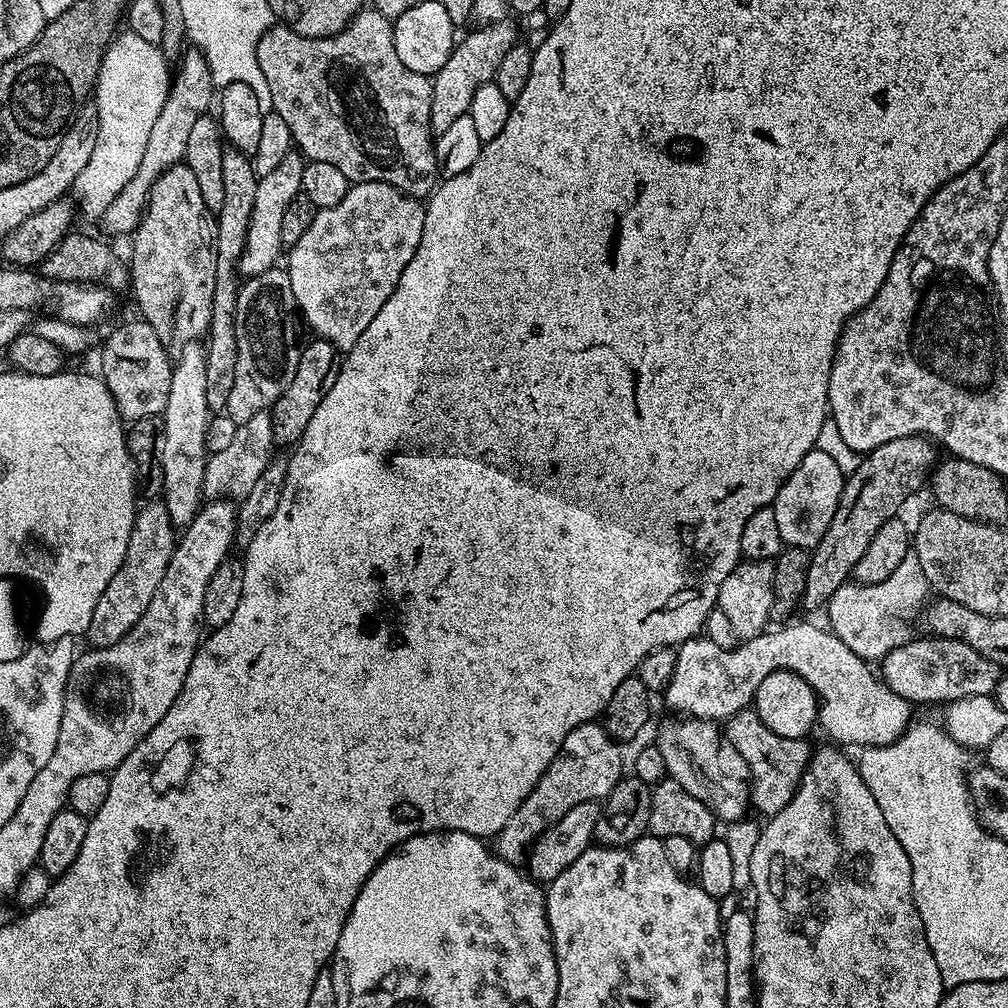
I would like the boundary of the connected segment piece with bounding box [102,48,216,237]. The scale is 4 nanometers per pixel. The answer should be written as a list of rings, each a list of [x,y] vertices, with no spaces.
[[[193,48],[185,49],[178,67],[180,67],[178,74],[175,73],[171,79],[166,102],[163,103],[162,111],[158,114],[153,129],[150,130],[146,152],[142,154],[141,165],[138,166],[137,173],[130,178],[130,182],[122,188],[121,194],[118,194],[118,197],[104,211],[102,225],[104,224],[106,231],[113,232],[116,236],[127,237],[136,231],[148,203],[149,190],[152,189],[157,178],[170,166],[183,161],[191,128],[198,122],[198,118],[209,111],[208,106],[211,102],[213,105],[216,85],[212,80],[209,64],[204,55]]]

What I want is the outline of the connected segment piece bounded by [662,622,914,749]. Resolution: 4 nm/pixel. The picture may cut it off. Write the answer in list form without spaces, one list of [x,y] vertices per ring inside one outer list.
[[[792,623],[766,630],[761,636],[740,642],[732,649],[716,646],[707,638],[687,640],[676,648],[674,674],[662,699],[681,717],[696,716],[700,720],[724,722],[755,701],[758,686],[762,686],[762,681],[770,674],[793,672],[814,690],[818,701],[818,724],[832,739],[829,741],[840,746],[860,744],[861,749],[866,749],[886,746],[897,740],[913,723],[913,705],[894,694],[874,671],[873,665],[854,654],[854,650],[827,627]]]

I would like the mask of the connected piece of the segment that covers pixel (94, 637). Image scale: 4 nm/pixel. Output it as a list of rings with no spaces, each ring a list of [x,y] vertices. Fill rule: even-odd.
[[[163,499],[149,500],[152,500],[149,504],[139,505],[134,526],[130,530],[130,544],[126,546],[126,558],[122,558],[122,562],[116,565],[114,578],[110,578],[106,590],[102,590],[102,598],[98,598],[98,606],[94,606],[94,618],[90,618],[86,633],[86,640],[89,640],[87,643],[93,648],[114,646],[136,625],[138,618],[146,614],[146,606],[150,606],[154,599],[154,590],[158,590],[158,582],[162,582],[166,566],[170,566],[178,532]]]

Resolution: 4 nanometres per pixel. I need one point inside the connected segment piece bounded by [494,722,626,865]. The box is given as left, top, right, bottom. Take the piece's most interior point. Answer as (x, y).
(589, 765)

